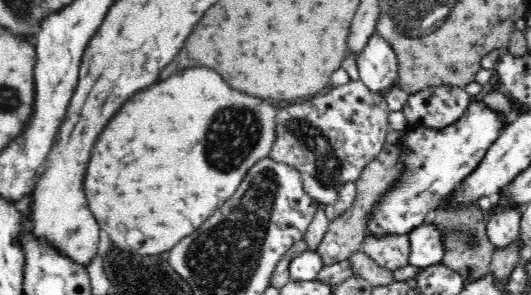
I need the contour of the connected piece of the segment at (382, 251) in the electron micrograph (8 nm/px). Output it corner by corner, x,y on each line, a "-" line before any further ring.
367,233
362,241
362,250
378,265
386,269
398,269
408,265
410,244
406,234
382,233
374,235

